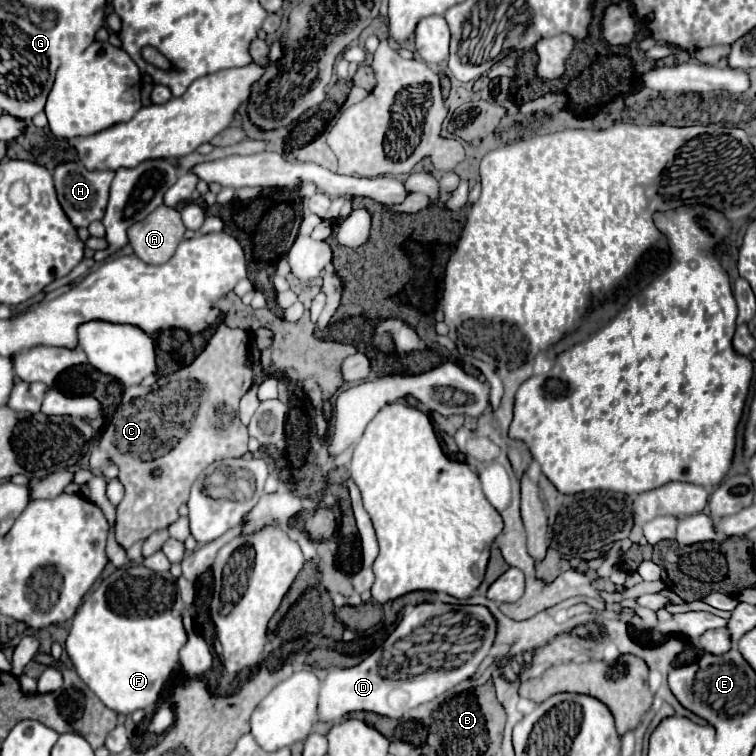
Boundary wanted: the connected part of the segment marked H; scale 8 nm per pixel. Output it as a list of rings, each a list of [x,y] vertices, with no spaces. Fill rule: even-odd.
[[[59,161],[53,169],[53,181],[55,181],[55,191],[59,197],[59,203],[63,207],[63,211],[67,213],[69,221],[75,227],[87,227],[91,221],[97,221],[103,217],[105,207],[107,207],[107,199],[109,199],[109,185],[115,177],[115,171],[111,169],[103,169],[103,171],[89,171],[83,169],[81,163],[77,161]]]

